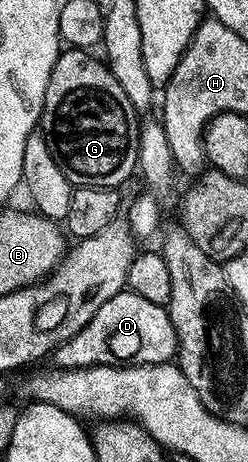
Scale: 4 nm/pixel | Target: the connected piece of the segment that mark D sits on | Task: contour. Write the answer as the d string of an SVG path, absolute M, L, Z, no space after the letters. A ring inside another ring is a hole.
M123 290L100 306L96 314L93 314L92 320L79 333L54 349L52 360L58 363L55 365L59 369L69 370L71 368L93 368L95 364L115 366L126 366L131 362L134 364L168 364L177 357L177 354L178 335L169 311L156 302L148 302L148 298L140 298L140 294Z

